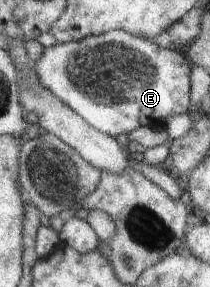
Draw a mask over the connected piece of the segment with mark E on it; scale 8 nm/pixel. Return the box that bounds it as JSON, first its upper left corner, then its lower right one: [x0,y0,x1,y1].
[33,29,191,138]

